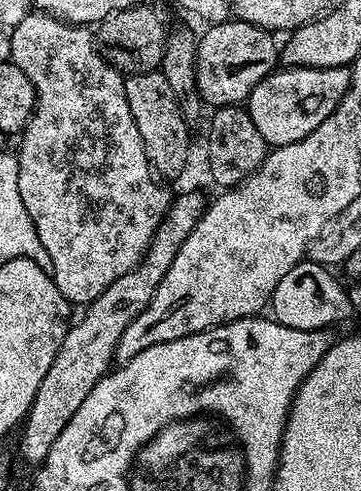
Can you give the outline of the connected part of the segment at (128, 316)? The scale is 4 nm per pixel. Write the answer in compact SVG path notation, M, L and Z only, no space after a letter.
M181 193L169 202L169 210L159 223L155 235L151 239L149 249L142 261L127 275L115 279L99 299L95 299L84 310L81 321L74 320L69 326L69 334L59 347L59 355L55 355L55 363L47 370L43 383L39 383L39 391L35 391L35 399L29 408L29 415L20 426L21 457L32 467L40 466L47 459L47 451L51 451L51 443L59 439L63 427L71 423L71 415L79 411L83 399L91 395L91 387L99 383L99 379L110 372L119 339L123 339L123 331L135 318L144 311L147 303L151 303L151 295L163 283L163 275L167 275L167 267L179 255L179 247L195 231L195 223L204 215L207 208L207 197L201 193Z

